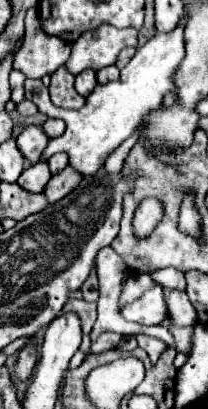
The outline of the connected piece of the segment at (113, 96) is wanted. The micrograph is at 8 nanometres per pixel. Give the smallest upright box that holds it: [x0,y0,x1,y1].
[24,22,184,176]

